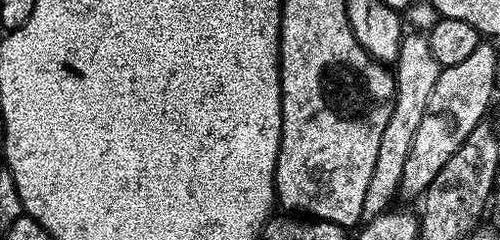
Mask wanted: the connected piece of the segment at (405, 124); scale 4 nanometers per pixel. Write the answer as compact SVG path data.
M419 32L406 35L399 49L397 60L393 64L395 75L395 107L389 116L389 124L385 124L385 133L381 135L381 148L377 148L377 164L373 164L373 180L369 180L369 188L365 188L365 204L363 218L370 220L378 214L386 214L392 209L394 198L399 193L401 174L404 171L405 160L408 159L410 145L420 127L421 116L429 101L429 94L437 83L440 72L437 60L433 60L433 52L429 52L426 37Z

